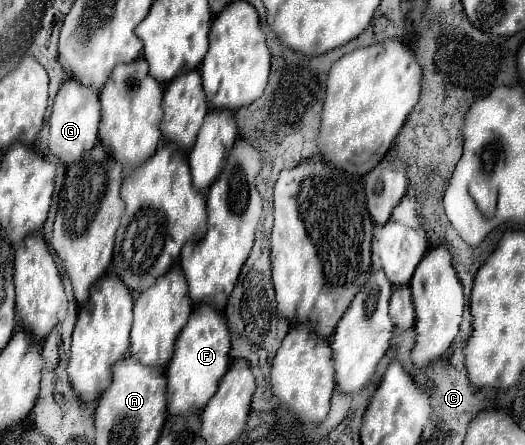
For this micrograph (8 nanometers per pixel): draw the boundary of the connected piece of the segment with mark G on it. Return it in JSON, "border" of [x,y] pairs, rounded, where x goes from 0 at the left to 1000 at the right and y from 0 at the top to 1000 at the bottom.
{"border":[[[139,175],[124,180],[112,198],[101,229],[101,256],[93,265],[93,337],[124,373],[150,364],[181,328],[189,292],[189,247],[189,207],[181,198],[162,198]]]}

